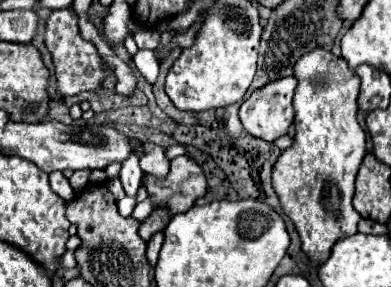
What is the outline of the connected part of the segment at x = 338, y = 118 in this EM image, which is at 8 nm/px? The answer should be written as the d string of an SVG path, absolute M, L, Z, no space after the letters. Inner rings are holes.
M314 49L304 53L294 65L294 77L298 79L298 87L294 93L296 135L294 135L294 143L280 153L280 157L272 167L272 187L280 199L284 213L292 219L302 239L302 251L312 261L322 263L328 259L334 241L338 241L346 233L356 233L356 225L360 221L360 215L352 205L356 173L366 153L364 129L356 121L360 77L356 77L356 73L348 69L342 57L336 57L326 49Z

